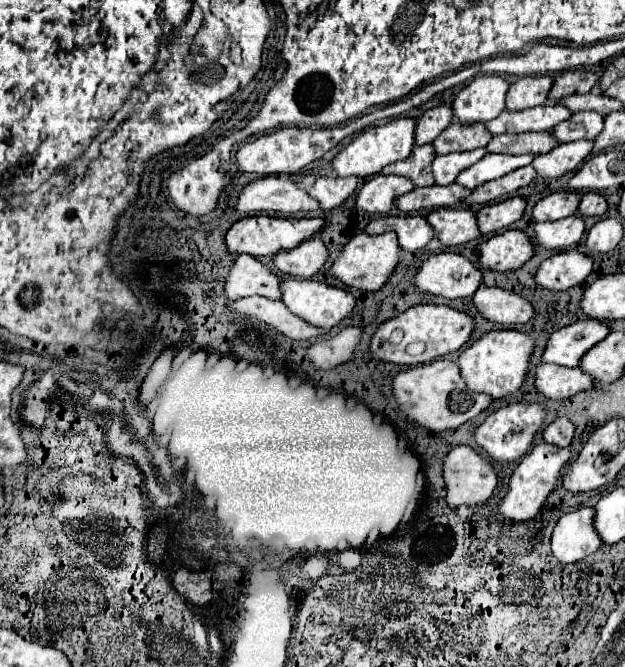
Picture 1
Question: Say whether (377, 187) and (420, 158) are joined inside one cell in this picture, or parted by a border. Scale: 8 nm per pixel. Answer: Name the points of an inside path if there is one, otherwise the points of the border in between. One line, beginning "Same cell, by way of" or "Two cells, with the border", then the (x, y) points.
Two cells, with the border (380, 174), (400, 175), (401, 177), (406, 177), (407, 179), (410, 179), (413, 182), (414, 188)

